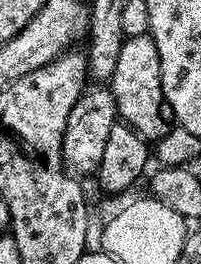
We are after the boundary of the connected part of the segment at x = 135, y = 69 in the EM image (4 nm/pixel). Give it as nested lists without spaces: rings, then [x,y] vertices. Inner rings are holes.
[[[146,34],[125,39],[123,50],[119,50],[119,62],[115,62],[115,74],[111,87],[118,117],[124,123],[130,124],[144,140],[156,142],[171,131],[170,121],[163,111],[165,95],[161,89],[159,74],[159,50],[155,50],[152,36]]]

